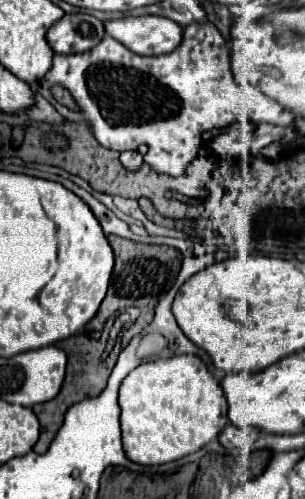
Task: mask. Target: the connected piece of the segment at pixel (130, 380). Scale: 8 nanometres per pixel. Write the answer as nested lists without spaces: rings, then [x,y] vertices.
[[[174,355],[138,365],[120,387],[120,423],[126,455],[140,465],[160,465],[198,451],[228,423],[228,403],[216,377],[196,355]]]

